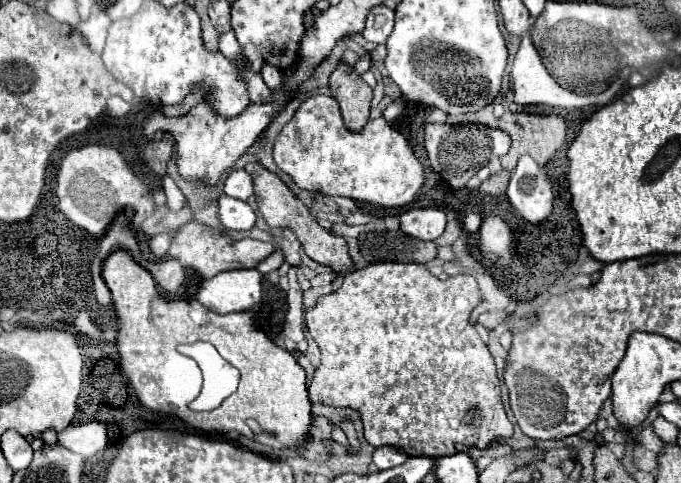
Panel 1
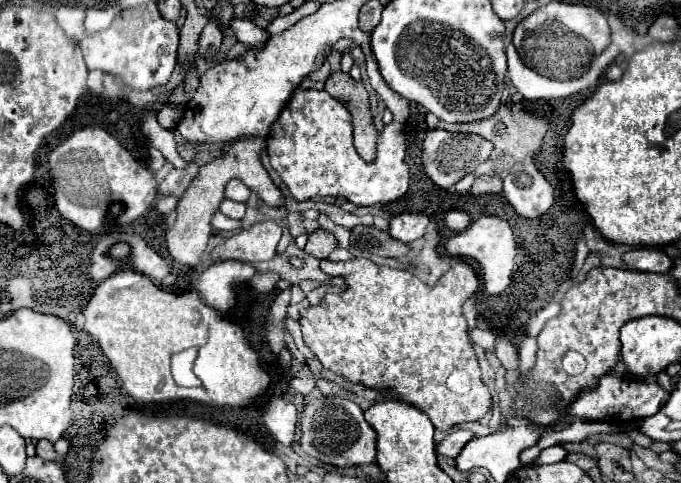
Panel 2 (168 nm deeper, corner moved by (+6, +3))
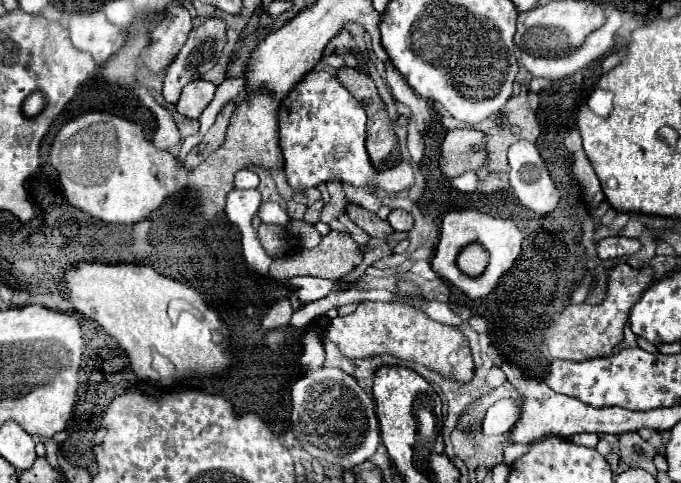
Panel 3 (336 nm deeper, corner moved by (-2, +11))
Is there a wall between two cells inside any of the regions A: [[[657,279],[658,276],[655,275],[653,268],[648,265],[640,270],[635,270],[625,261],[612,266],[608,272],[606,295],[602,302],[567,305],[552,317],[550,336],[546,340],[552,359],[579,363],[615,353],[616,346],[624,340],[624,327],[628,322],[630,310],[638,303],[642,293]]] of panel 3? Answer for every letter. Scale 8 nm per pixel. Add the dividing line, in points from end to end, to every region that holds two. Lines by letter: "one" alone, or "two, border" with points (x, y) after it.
A: one

